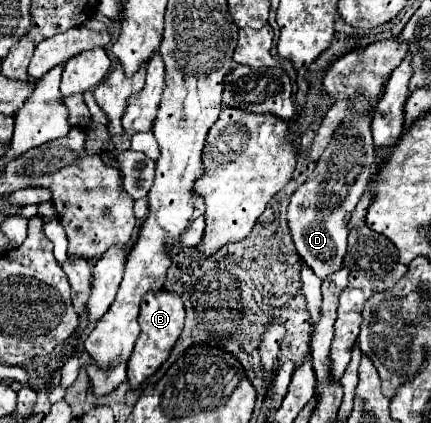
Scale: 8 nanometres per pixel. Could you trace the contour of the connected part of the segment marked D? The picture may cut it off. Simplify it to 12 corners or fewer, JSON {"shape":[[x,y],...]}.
{"shape":[[408,48],[340,56],[324,76],[348,118],[292,194],[296,252],[322,280],[342,268],[368,190],[372,104]]}

